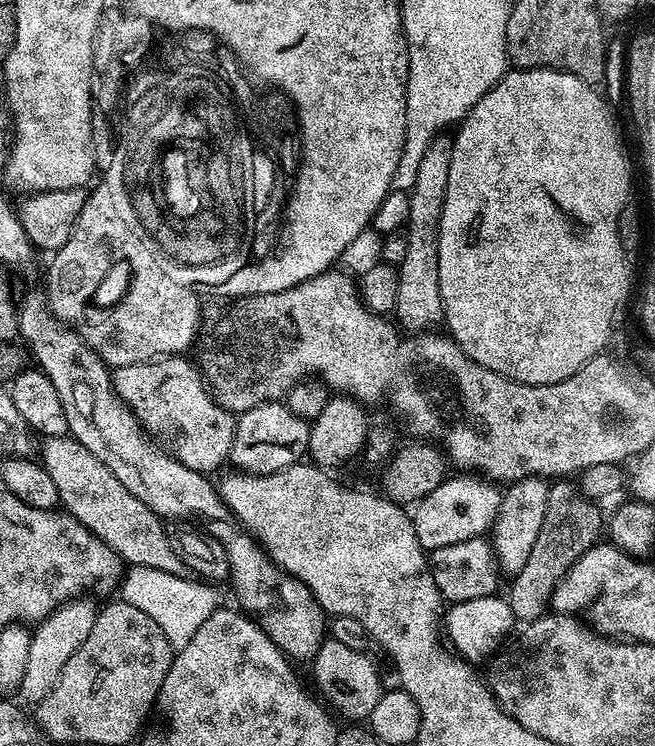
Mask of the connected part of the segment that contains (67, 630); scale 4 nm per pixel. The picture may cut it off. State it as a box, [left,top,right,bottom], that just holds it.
[18,598,97,706]

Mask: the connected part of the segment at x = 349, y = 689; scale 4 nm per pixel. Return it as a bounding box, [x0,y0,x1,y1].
[310,639,382,721]

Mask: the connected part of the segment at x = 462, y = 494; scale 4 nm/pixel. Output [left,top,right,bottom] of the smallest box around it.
[410,474,501,550]

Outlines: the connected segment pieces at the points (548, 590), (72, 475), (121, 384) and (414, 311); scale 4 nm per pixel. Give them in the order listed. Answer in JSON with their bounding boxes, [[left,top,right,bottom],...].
[[506,482,602,622],[40,434,189,577],[112,355,237,474],[394,158,448,320]]

